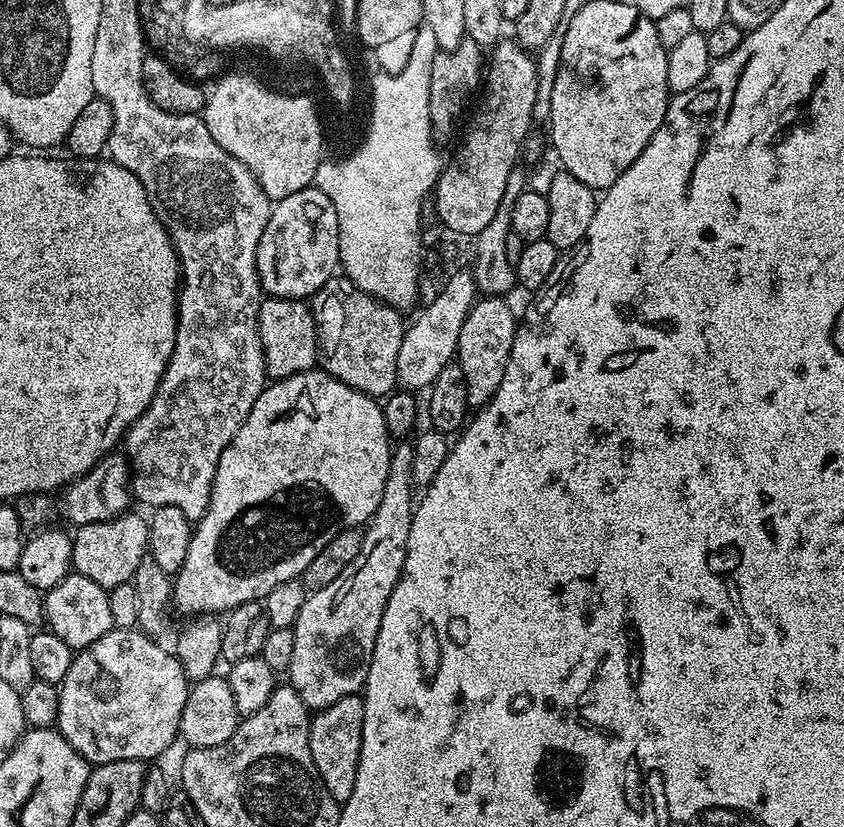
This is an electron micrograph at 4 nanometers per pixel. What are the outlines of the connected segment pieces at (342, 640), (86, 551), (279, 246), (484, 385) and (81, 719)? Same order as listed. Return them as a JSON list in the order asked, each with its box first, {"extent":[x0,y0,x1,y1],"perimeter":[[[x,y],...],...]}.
[{"extent":[286,442,414,710],"perimeter":[[[408,442],[393,447],[386,486],[382,486],[382,502],[378,502],[378,510],[374,510],[363,529],[364,541],[358,558],[330,586],[322,586],[322,590],[305,599],[291,627],[294,658],[290,658],[286,680],[310,710],[334,706],[338,698],[355,696],[366,682],[374,642],[378,642],[378,626],[382,626],[386,602],[406,562],[406,542],[410,538],[414,511],[412,449],[413,445]]]},{"extent":[72,510,148,590],"perimeter":[[[135,510],[106,522],[79,525],[72,536],[72,566],[75,572],[98,582],[106,590],[129,583],[138,570],[138,562],[148,555],[148,521]]]},{"extent":[256,186,339,301],"perimeter":[[[315,186],[275,201],[256,251],[261,289],[268,296],[307,301],[337,275],[339,268],[338,214],[334,202]]]},{"extent":[455,296,518,410],"perimeter":[[[487,296],[477,299],[468,311],[466,322],[458,334],[455,363],[462,366],[466,377],[466,398],[473,409],[479,410],[494,398],[498,386],[502,386],[502,374],[510,362],[514,338],[518,327],[518,316],[512,313],[504,296]]]},{"extent":[55,626,190,766],"perimeter":[[[113,626],[98,642],[90,642],[90,646],[73,655],[70,670],[66,670],[66,678],[58,687],[60,701],[55,727],[89,765],[95,766],[115,760],[152,762],[155,756],[162,755],[172,739],[177,739],[190,681],[176,656],[169,649],[167,652],[160,642],[141,632],[139,627]]]}]

